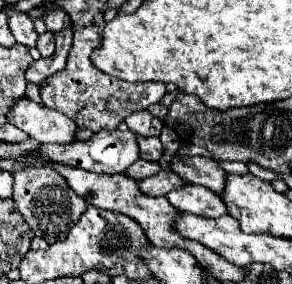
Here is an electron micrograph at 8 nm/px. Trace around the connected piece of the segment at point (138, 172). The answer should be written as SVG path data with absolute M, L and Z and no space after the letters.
M139 159L139 161L135 161L135 163L129 167L129 171L127 171L127 173L129 173L131 177L135 177L137 181L141 181L141 179L145 179L145 177L155 175L159 169L161 169L161 167L159 167L159 163L149 163L149 161Z

